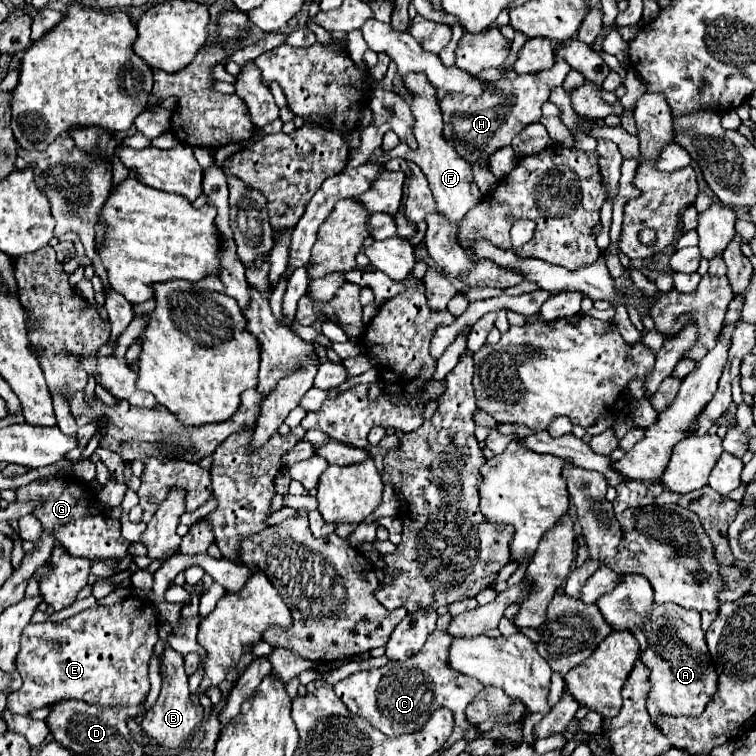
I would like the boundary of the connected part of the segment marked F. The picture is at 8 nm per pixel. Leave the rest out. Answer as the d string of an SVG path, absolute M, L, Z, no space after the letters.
M406 74L402 80L404 80L406 90L412 94L410 112L414 116L414 138L418 142L418 148L412 150L406 144L400 144L398 148L394 148L394 152L396 156L408 158L420 166L420 170L430 182L430 190L434 194L438 210L448 220L458 224L466 216L466 212L482 200L482 194L472 176L472 168L468 166L468 162L464 162L464 158L456 154L452 142L442 138L442 114L436 100L436 88L428 82L424 74Z

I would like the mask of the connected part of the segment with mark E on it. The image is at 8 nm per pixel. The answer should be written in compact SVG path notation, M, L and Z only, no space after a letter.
M128 596L124 602L114 606L96 606L84 612L78 612L72 618L62 622L42 622L28 624L20 638L20 652L16 656L16 668L22 676L20 690L8 694L8 710L14 714L28 714L30 710L46 708L52 704L42 704L44 694L48 698L76 698L86 704L94 702L100 706L136 706L142 704L148 696L148 660L152 656L152 648L158 642L158 620L154 618L156 610L150 602Z

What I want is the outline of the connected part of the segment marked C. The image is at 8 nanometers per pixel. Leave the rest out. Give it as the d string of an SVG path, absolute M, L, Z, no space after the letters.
M436 630L428 636L422 650L410 660L388 662L382 668L350 674L334 684L334 692L352 714L366 718L374 728L382 730L386 736L416 732L420 730L420 726L424 726L424 722L434 710L448 708L454 714L454 732L448 738L448 744L462 740L466 728L470 728L464 710L472 702L472 698L482 690L482 684L476 682L476 678L468 678L448 666L446 658L450 642L450 634Z

